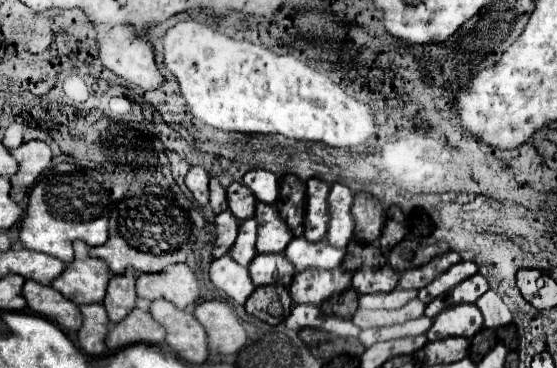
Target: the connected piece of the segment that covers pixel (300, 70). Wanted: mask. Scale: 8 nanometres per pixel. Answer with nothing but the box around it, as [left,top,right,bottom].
[164,18,378,148]

